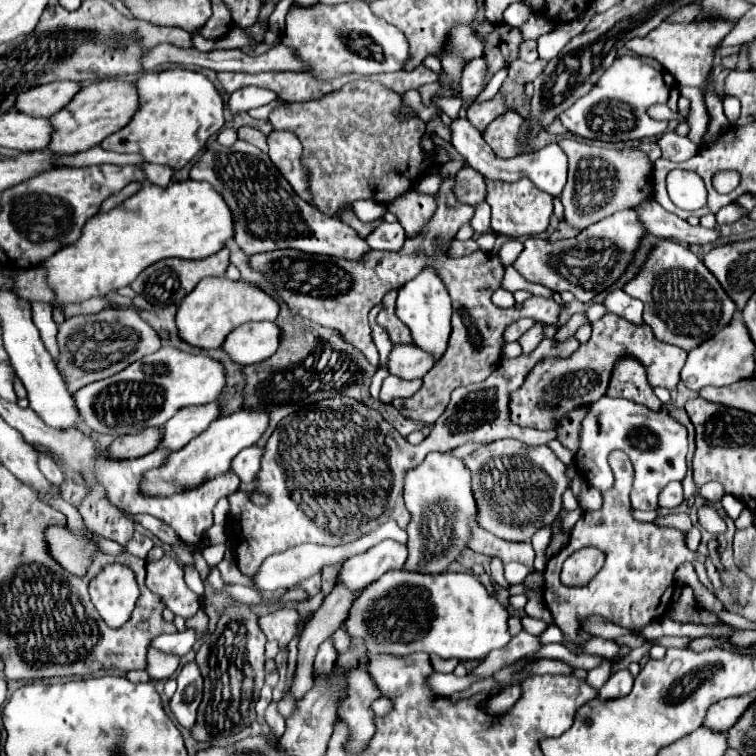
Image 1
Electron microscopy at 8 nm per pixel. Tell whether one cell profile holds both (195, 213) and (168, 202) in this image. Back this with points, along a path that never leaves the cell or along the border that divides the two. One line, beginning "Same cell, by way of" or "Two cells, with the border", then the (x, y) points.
Same cell, by way of (182, 217)

